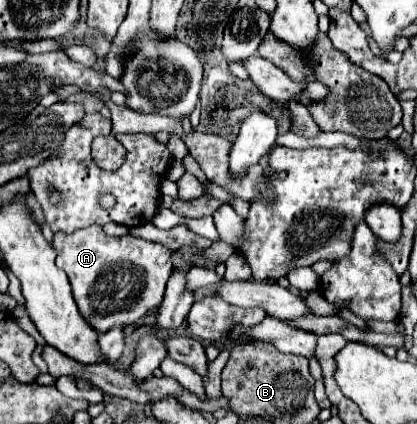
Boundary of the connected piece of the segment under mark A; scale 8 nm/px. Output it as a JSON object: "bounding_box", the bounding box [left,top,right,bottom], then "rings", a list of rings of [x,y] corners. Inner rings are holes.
{"bounding_box":[53,226,173,334],"rings":[[[87,226],[81,230],[75,230],[71,234],[55,232],[53,236],[53,248],[57,250],[57,266],[69,276],[73,298],[77,302],[77,308],[81,316],[95,328],[99,334],[115,328],[115,326],[131,326],[137,324],[143,316],[153,312],[165,292],[167,278],[173,272],[171,262],[171,250],[159,242],[149,242],[143,238],[135,238],[131,234],[127,236],[107,236],[101,226]],[[121,264],[131,266],[133,270],[145,270],[145,286],[139,292],[139,296],[131,296],[131,292],[115,292],[115,288],[109,286],[111,280],[103,276],[107,272],[107,266]]]}

